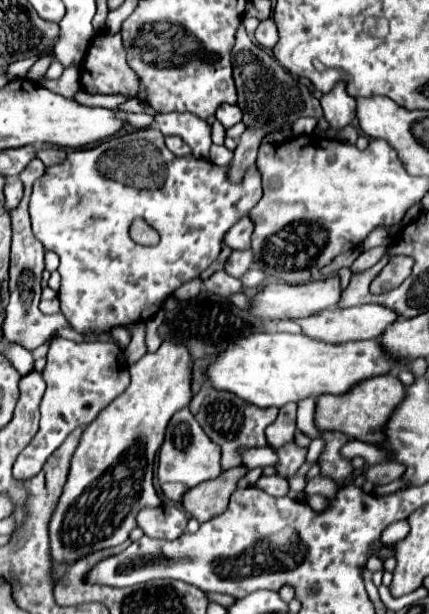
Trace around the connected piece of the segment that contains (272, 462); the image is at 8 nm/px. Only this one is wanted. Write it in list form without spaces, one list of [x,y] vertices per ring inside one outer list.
[[[270,447],[250,448],[250,452],[244,452],[244,464],[248,468],[275,466],[277,461],[277,453]]]

